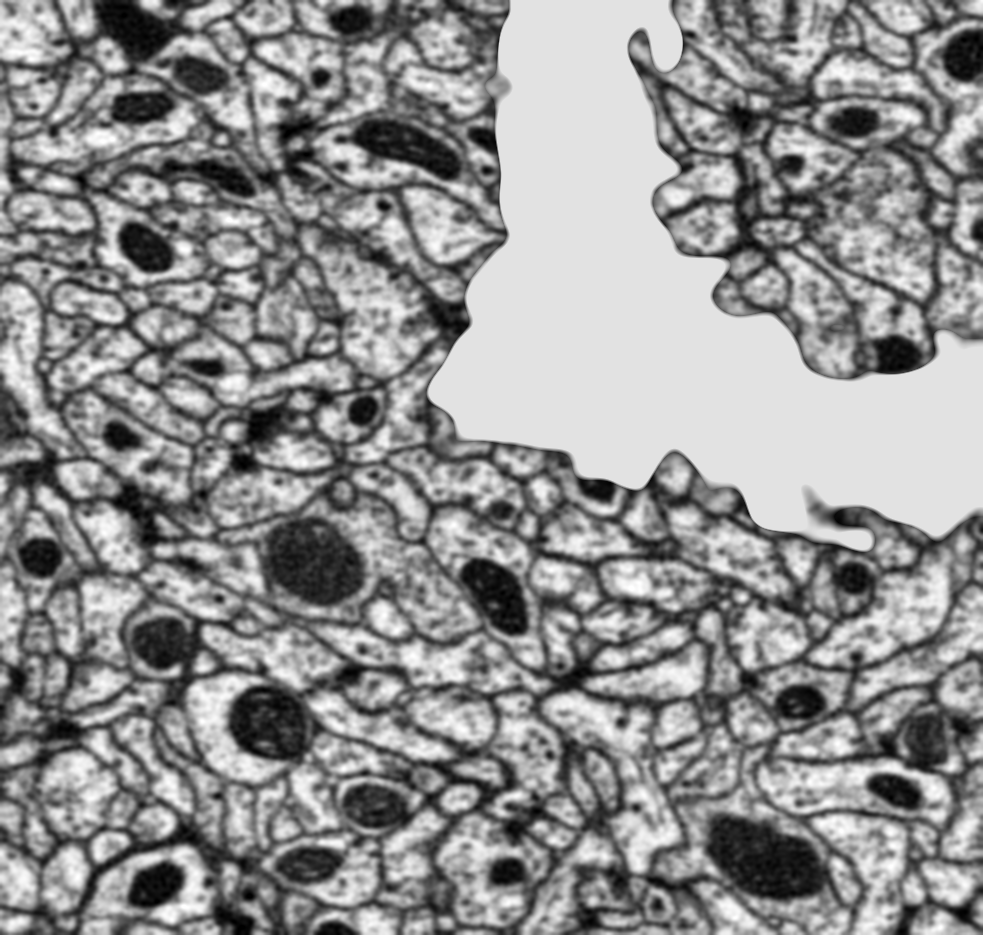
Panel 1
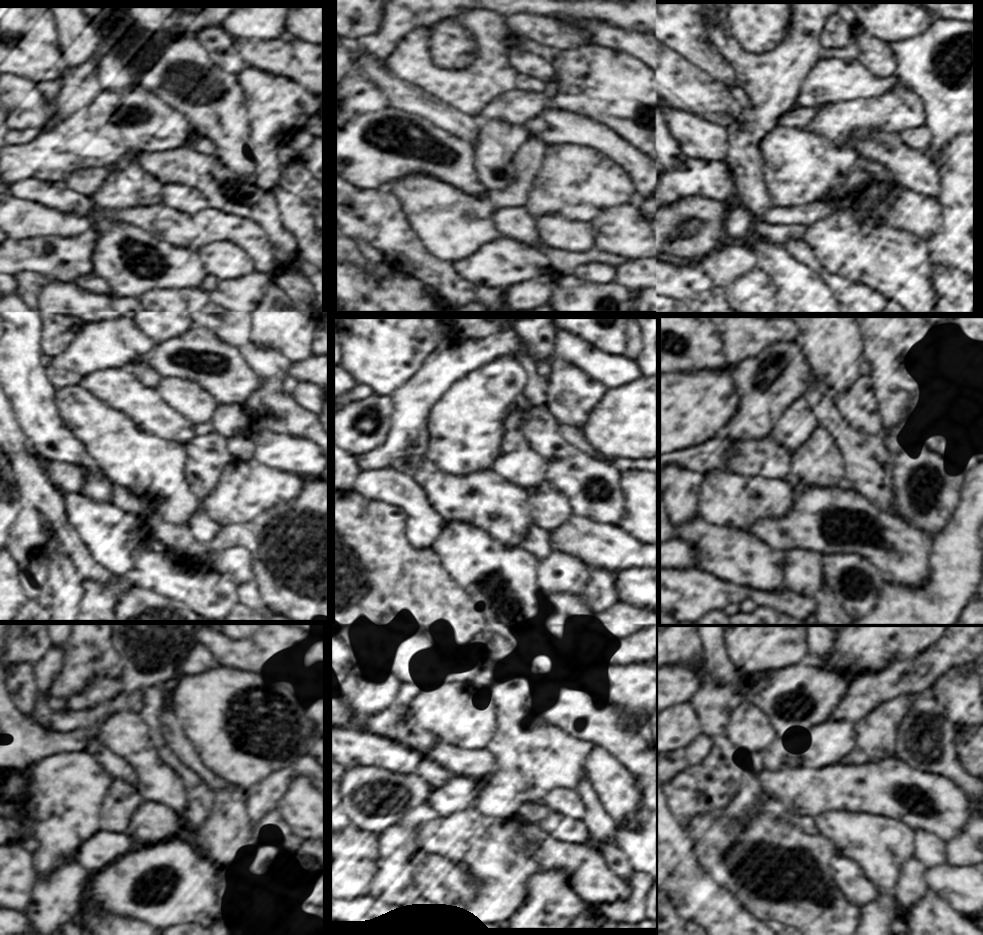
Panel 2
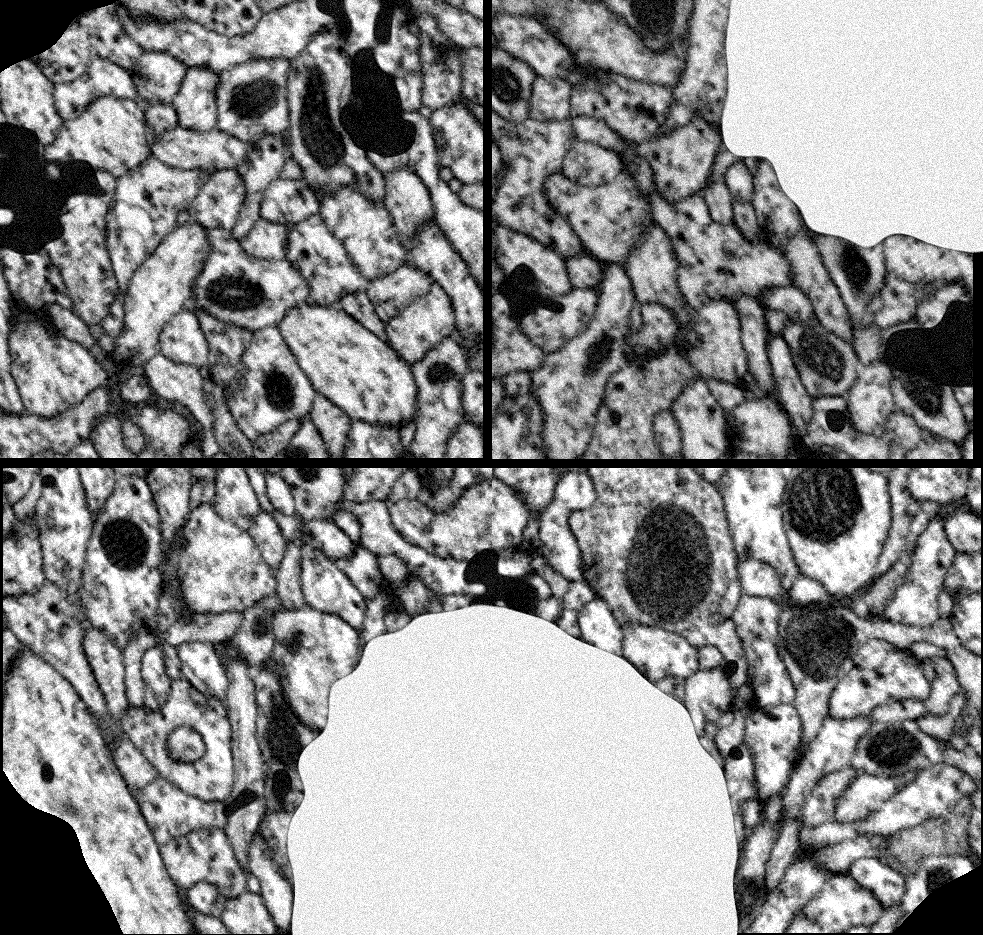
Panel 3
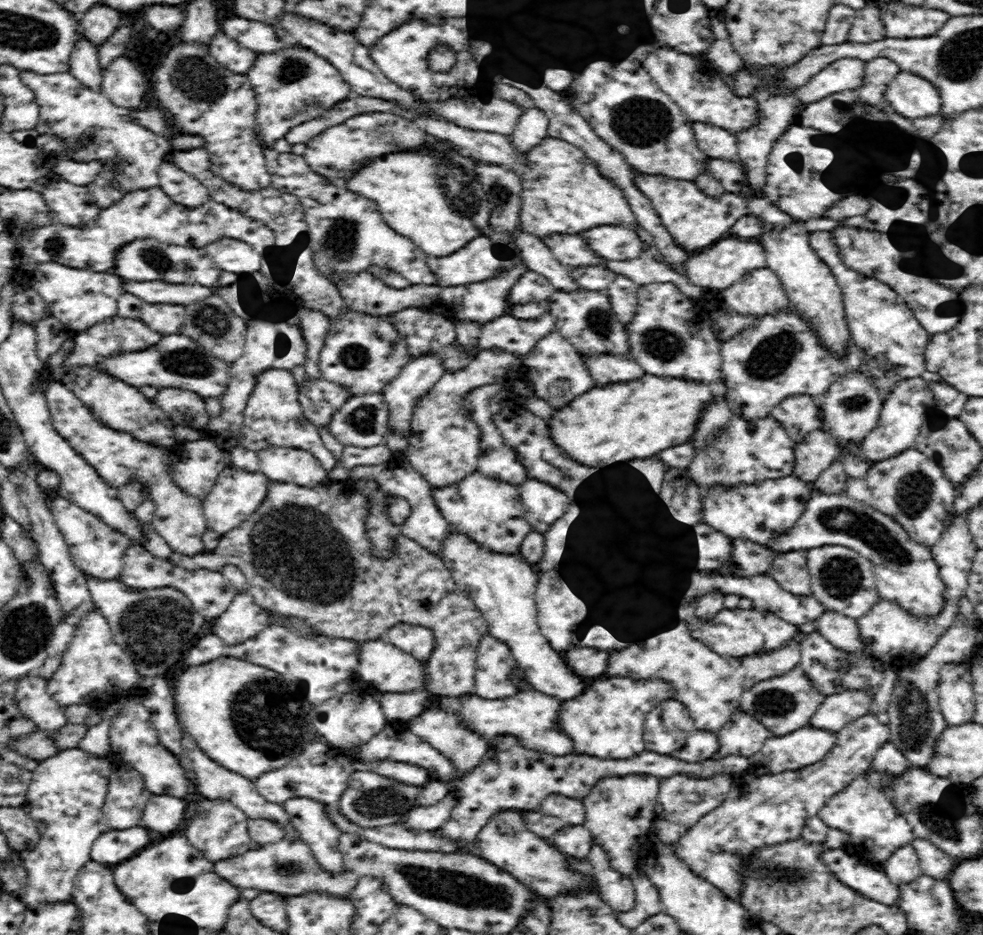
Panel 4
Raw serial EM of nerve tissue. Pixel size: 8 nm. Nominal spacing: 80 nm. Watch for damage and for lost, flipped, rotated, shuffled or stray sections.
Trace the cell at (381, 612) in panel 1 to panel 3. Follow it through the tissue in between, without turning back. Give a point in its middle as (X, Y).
(667, 434)

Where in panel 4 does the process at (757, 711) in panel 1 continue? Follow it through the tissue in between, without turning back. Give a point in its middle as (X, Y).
(744, 736)

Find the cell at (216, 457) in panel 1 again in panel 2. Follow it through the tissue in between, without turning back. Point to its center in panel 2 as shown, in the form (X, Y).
(208, 455)

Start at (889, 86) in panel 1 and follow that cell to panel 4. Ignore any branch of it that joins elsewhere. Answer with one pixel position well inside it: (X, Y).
(847, 74)

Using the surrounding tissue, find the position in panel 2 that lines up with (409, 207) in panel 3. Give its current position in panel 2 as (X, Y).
(743, 559)

